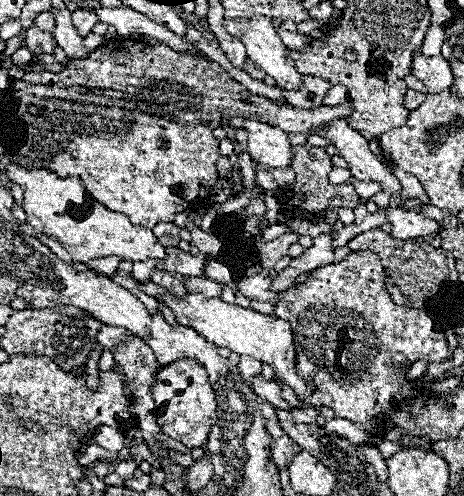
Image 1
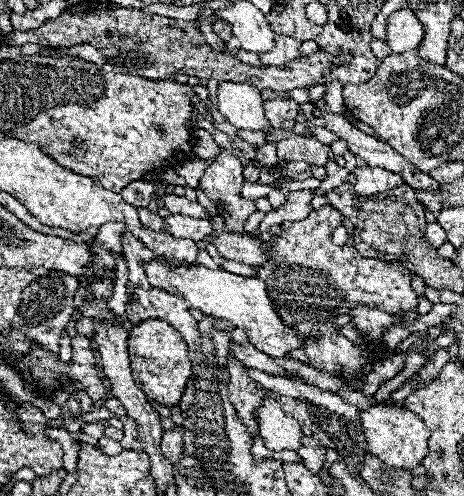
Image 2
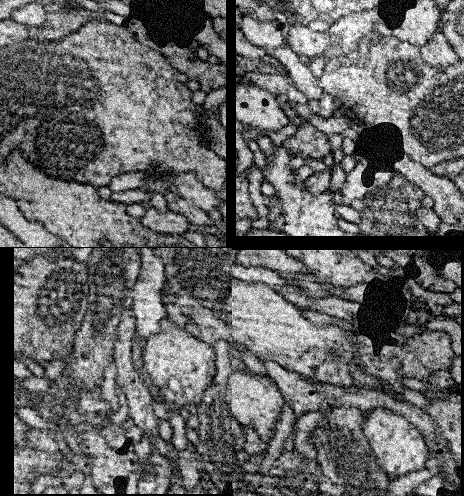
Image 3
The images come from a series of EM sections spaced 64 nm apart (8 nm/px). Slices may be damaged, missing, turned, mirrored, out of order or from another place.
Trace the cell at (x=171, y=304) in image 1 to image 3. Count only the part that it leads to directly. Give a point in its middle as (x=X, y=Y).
(x=271, y=328)

